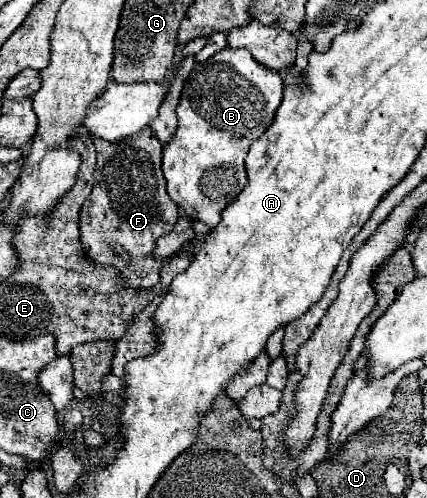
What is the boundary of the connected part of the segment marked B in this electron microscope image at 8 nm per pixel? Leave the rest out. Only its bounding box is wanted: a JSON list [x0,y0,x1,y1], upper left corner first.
[163,49,283,227]

